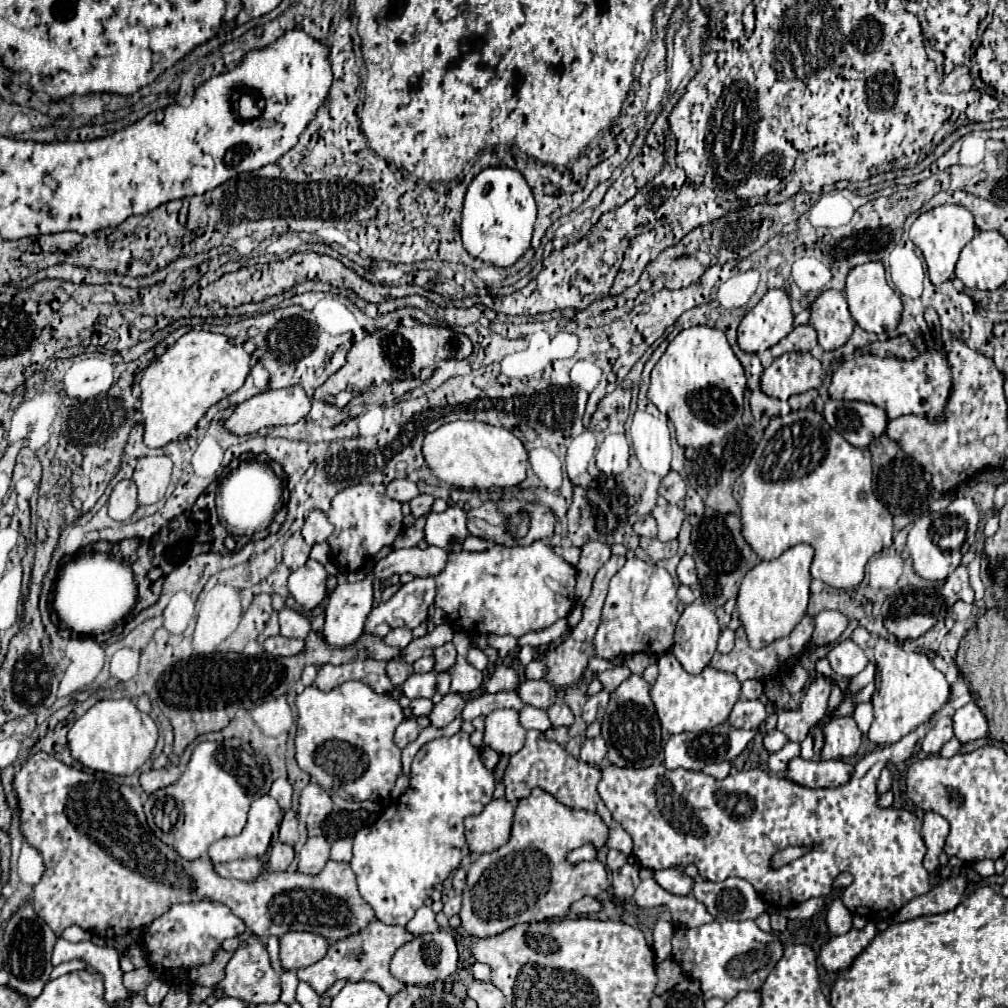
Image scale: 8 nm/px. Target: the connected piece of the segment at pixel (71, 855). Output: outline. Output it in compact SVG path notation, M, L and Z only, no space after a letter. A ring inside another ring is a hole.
M35 753L15 775L13 785L21 807L21 831L45 861L45 873L33 887L33 909L55 931L55 935L61 935L69 925L79 925L81 929L103 939L113 935L119 937L131 929L151 925L169 909L169 905L201 899L227 905L239 919L243 919L247 929L261 939L267 939L269 935L281 937L287 931L311 931L329 941L341 941L359 933L365 925L369 925L369 921L375 919L371 905L363 901L357 891L355 875L349 863L327 861L319 875L305 875L299 871L275 873L267 869L253 881L223 879L213 871L209 857L185 861L159 841L149 825L145 825L147 821L141 797L135 789L119 785L111 777L73 769L49 753Z

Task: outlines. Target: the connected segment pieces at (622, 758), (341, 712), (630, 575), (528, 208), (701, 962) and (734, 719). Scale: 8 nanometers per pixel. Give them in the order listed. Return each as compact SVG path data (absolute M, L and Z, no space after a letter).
M641 675L625 679L609 699L609 707L601 721L601 735L609 747L607 759L617 767L649 767L661 751L661 725L649 695L647 681Z
M347 681L333 691L321 691L315 685L305 687L303 693L297 695L295 699L297 705L297 737L295 737L295 747L297 747L297 763L303 771L307 771L311 777L321 779L321 771L333 779L333 793L339 793L349 799L385 799L393 785L395 779L401 775L401 749L393 743L393 733L397 725L403 721L403 709L399 703L387 695L375 693L369 685L361 681Z
M637 557L627 559L609 585L601 625L593 639L595 657L615 659L635 653L667 653L673 647L673 631L679 619L677 603L677 587L667 569Z
M489 167L473 179L465 195L461 221L463 247L481 261L509 267L531 247L536 217L536 202L523 175L507 167Z
M754 920L713 921L685 929L679 927L673 937L673 959L695 981L701 983L705 999L721 997L731 1001L739 991L755 991L765 983L765 977L783 955L783 945L773 933L765 933Z
M739 699L727 721L735 729L755 729L761 721L767 719L767 715L769 715L769 711L761 701Z

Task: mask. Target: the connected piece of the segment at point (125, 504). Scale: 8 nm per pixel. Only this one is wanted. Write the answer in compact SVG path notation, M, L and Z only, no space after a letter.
M129 479L119 481L111 491L107 507L109 507L111 519L127 521L137 509L137 487L135 487L135 483Z

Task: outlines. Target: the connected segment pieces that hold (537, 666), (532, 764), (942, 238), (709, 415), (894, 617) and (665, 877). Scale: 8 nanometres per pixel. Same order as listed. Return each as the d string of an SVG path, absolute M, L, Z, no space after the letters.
M531 661L525 667L525 679L541 679L545 675L545 667L541 661Z
M527 731L527 739L525 739L523 749L519 753L511 755L511 759L509 759L509 765L507 765L505 777L503 777L503 785L505 785L505 799L511 803L525 799L531 793L531 789L541 787L541 789L549 791L551 795L555 795L567 807L591 809L591 811L599 813L601 819L609 827L607 847L619 849L623 855L629 855L631 853L631 837L625 829L621 829L621 825L613 817L609 817L609 809L605 807L605 803L601 801L601 797L597 793L599 779L601 779L601 769L587 765L581 759L575 759L561 745L547 741L541 731Z
M939 205L927 213L921 213L909 231L911 241L921 249L921 253L925 257L929 279L935 285L953 277L959 253L973 239L973 235L975 235L973 215L961 205Z
M697 325L683 329L665 349L651 371L649 401L663 411L677 431L681 447L707 447L731 433L743 415L745 369L717 327Z
M959 565L943 585L935 587L935 589L917 589L917 587L903 587L897 593L891 593L883 607L881 607L881 615L883 615L883 623L887 627L887 631L897 637L897 639L915 639L921 637L923 633L927 633L941 617L947 615L947 611L953 607L955 601L965 599L967 603L973 603L973 589L969 585L969 567L967 565Z
M663 869L663 871L657 871L655 873L655 881L667 889L669 893L675 893L675 895L689 895L691 889L693 889L693 879L687 877L681 869Z

